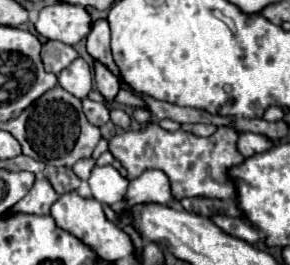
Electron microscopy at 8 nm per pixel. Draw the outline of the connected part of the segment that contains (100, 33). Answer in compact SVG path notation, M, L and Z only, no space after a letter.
M95 20L95 22L91 24L91 32L89 32L89 36L87 36L87 52L89 52L95 60L107 64L107 68L111 68L111 72L113 72L115 76L119 76L119 70L115 68L115 62L111 60L109 24L107 24L107 20Z

